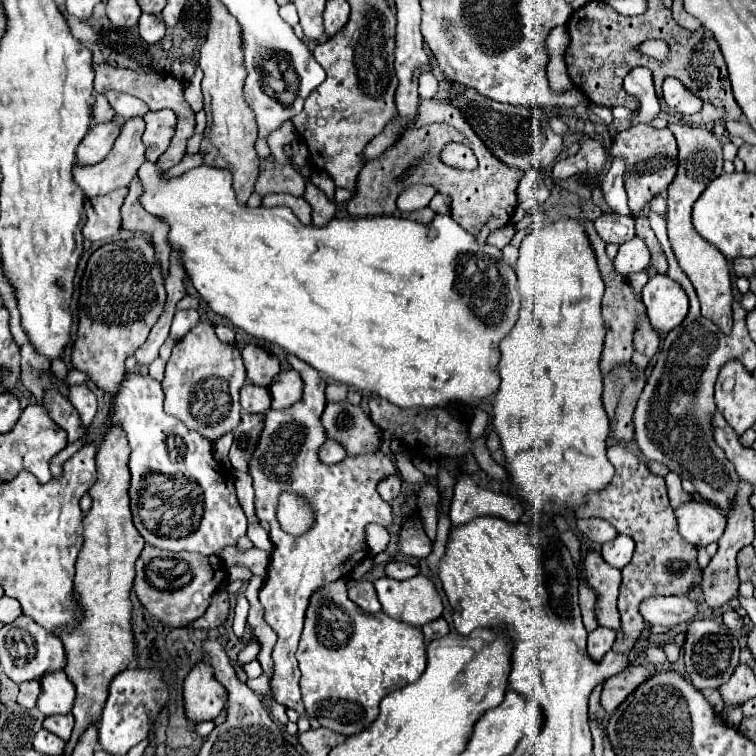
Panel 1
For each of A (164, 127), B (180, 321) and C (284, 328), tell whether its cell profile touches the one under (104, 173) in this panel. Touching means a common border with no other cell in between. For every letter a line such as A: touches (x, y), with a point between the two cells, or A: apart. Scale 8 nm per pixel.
A: touches (142, 139)
B: apart
C: touches (140, 167)

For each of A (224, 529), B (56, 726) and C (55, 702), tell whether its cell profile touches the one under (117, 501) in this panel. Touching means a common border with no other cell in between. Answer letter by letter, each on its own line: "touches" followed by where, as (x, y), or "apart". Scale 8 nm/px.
A: touches (129, 482)
B: touches (73, 727)
C: touches (74, 688)

